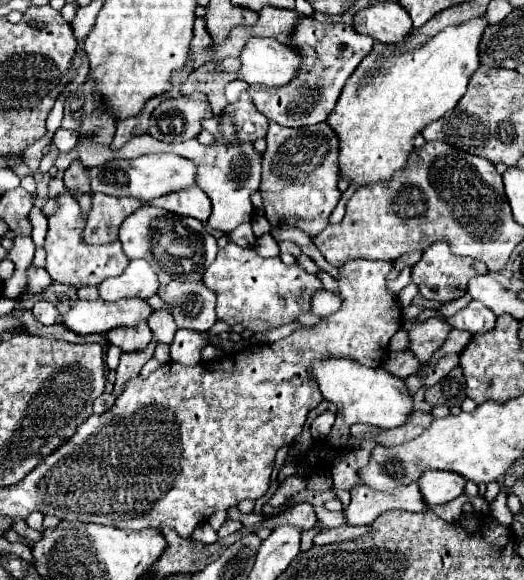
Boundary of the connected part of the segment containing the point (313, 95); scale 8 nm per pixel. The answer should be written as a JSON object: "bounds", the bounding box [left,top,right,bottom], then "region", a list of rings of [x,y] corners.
{"bounds":[249,17,373,127],"region":[[[313,17],[299,19],[297,31],[293,31],[293,49],[301,55],[301,71],[285,87],[259,87],[251,85],[249,95],[259,113],[269,121],[285,127],[317,125],[333,111],[341,89],[357,65],[371,53],[373,39],[357,33],[353,27],[341,23],[321,23]]]}

